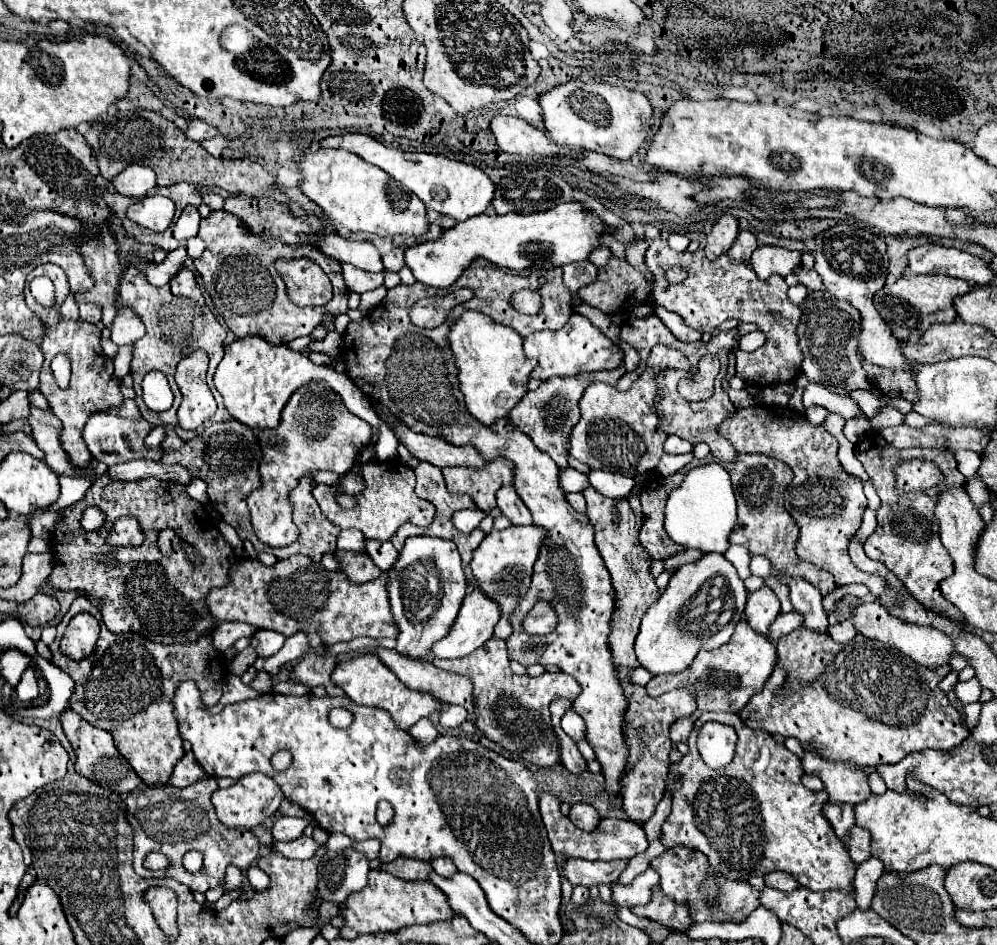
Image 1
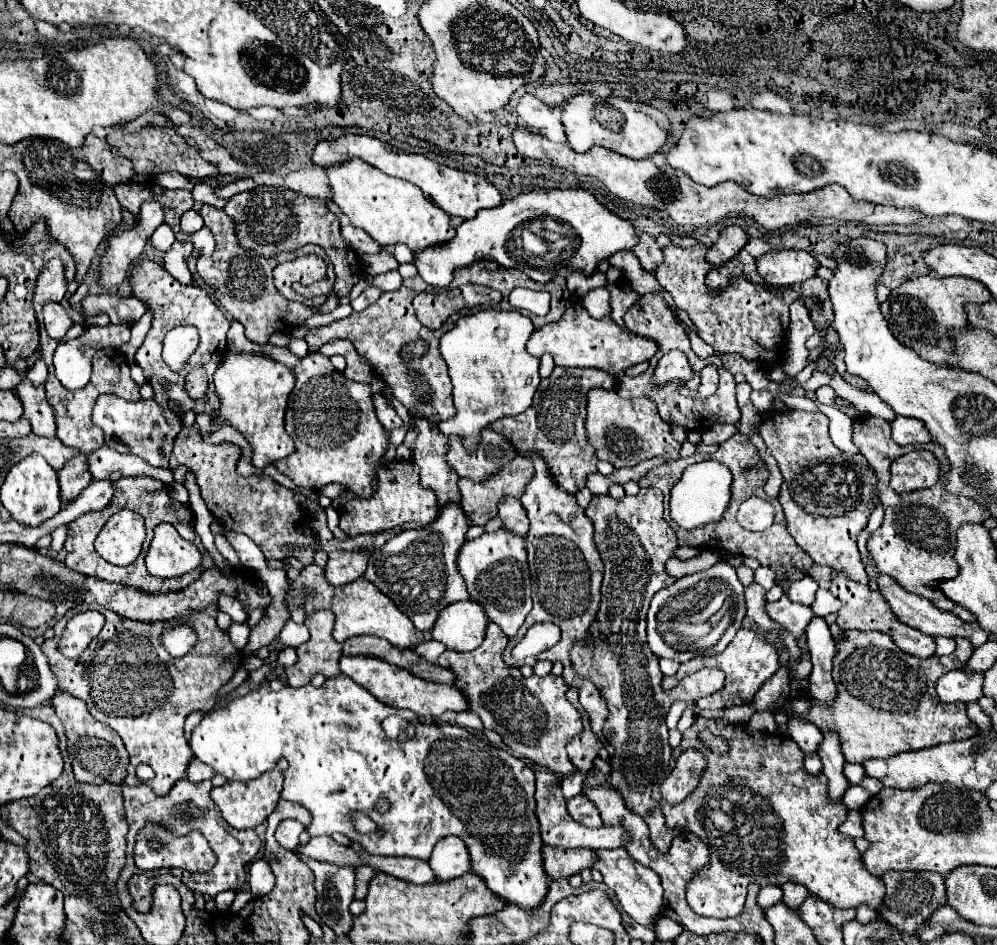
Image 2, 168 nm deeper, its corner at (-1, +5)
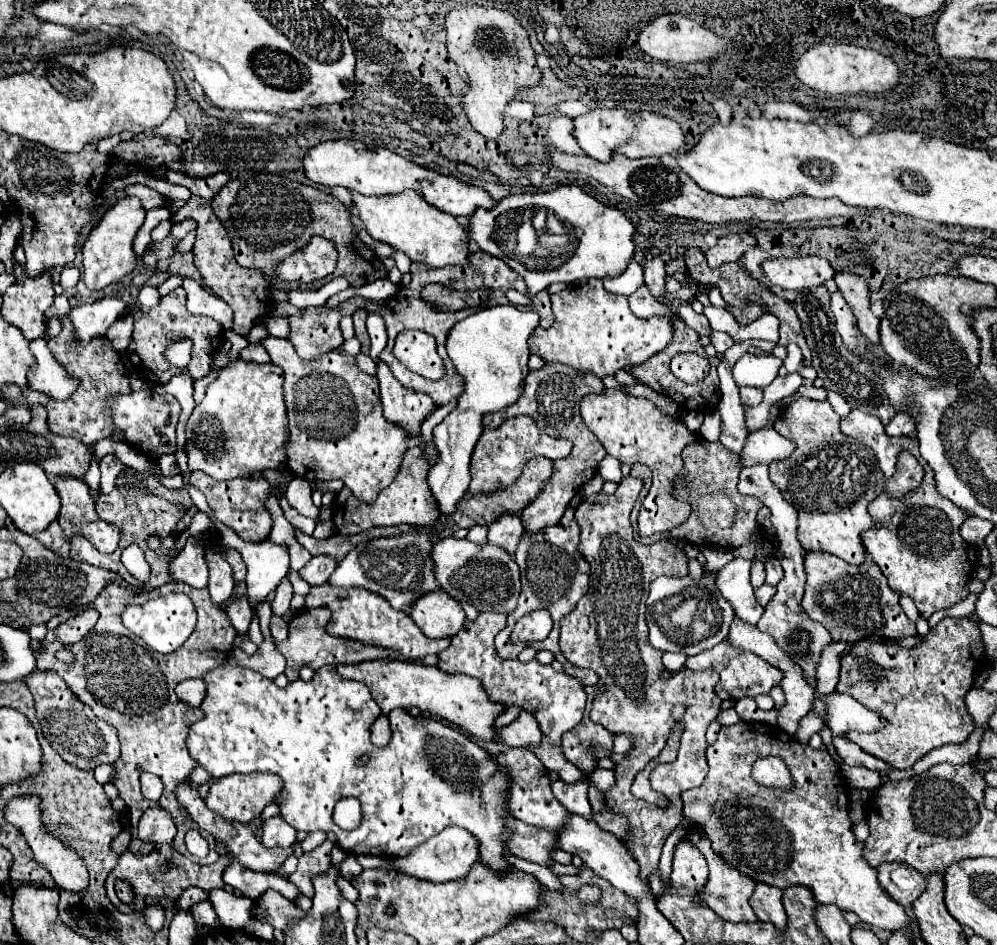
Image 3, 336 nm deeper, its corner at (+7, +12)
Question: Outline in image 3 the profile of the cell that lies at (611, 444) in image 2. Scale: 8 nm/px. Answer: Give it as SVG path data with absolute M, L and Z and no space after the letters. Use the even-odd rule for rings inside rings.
M606 389L604 395L586 395L580 403L582 419L588 429L600 439L606 453L616 457L620 463L642 463L648 465L654 473L654 485L651 486L638 515L638 535L650 537L654 533L670 531L682 525L692 507L686 501L674 497L674 479L684 477L684 461L680 457L682 449L688 443L700 439L698 433L690 431L678 417L664 415L650 399L632 397L622 389Z

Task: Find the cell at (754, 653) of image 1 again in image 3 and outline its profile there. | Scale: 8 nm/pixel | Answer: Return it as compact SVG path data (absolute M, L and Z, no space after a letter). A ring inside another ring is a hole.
M728 641L720 643L720 647L712 647L700 655L694 655L686 661L688 669L714 669L720 675L720 683L716 685L716 693L720 695L720 699L730 699L730 701L738 701L742 697L754 697L758 693L768 695L772 687L780 685L782 681L782 671L778 671L776 667L772 667L770 663L766 663L764 659L760 659L754 653L748 651L740 651L738 647L728 645Z

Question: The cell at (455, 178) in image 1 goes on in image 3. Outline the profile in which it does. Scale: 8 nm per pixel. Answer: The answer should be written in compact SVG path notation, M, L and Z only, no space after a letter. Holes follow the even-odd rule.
M338 139L338 141L326 141L310 149L310 153L304 159L304 173L308 179L312 179L318 185L324 187L346 187L352 191L358 191L362 195L394 195L402 193L404 189L416 191L426 203L432 207L450 213L454 217L466 215L472 217L476 209L492 209L494 199L480 187L466 185L454 177L444 177L436 171L418 167L404 157L392 153L390 149L378 149L378 151L356 151L356 141Z

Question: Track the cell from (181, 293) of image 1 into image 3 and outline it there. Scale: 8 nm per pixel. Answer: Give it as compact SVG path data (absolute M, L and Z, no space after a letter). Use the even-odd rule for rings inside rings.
M178 287L176 291L162 297L160 305L154 307L152 313L134 313L134 335L128 345L128 357L146 379L168 383L170 377L178 373L178 367L166 363L164 351L170 343L178 339L190 339L192 341L191 360L184 371L192 373L194 379L201 379L210 371L210 358L216 351L216 347L220 345L220 335L222 335L222 327L214 319L196 317L188 313L184 289Z

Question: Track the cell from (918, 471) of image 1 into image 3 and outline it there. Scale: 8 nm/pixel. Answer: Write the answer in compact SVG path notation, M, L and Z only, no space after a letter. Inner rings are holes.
M796 399L780 411L774 429L796 443L794 455L784 459L784 463L770 465L770 479L780 487L784 499L798 509L798 539L802 547L806 551L832 553L852 565L864 563L866 549L860 535L874 527L868 503L884 489L898 499L920 487L924 471L916 457L902 451L897 457L896 475L884 477L874 451L840 431L840 417L828 401Z

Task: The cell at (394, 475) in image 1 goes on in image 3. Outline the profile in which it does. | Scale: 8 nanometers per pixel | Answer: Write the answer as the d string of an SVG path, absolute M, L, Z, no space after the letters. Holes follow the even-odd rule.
M422 447L408 449L394 483L390 487L386 487L384 491L380 491L374 505L360 503L352 493L338 495L338 499L334 501L334 509L332 509L336 529L344 535L354 535L354 533L368 531L372 527L392 527L392 525L402 525L402 523L408 523L408 525L436 523L440 519L440 511L438 511L438 503L428 487L428 481L426 481L428 471L430 471L430 463L424 457L424 449Z

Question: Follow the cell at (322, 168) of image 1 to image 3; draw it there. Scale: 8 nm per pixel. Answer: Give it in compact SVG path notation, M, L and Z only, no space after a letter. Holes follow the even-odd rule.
M350 191L352 197L354 197L354 207L358 209L360 213L360 219L364 221L366 225L366 231L378 239L378 241L384 241L388 243L390 247L394 247L396 251L402 251L406 253L412 261L416 263L424 263L424 265L430 265L430 267L446 267L446 265L458 265L458 267L464 267L468 263L468 233L466 229L456 221L456 217L444 213L444 211L438 211L436 207L428 205L416 191L404 191L400 195L384 195L384 197L366 197L366 195L356 195L354 191Z

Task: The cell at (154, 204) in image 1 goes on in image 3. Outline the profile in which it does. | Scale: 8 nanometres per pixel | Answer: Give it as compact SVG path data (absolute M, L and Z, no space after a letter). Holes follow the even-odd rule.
M122 197L118 199L92 227L88 239L82 243L82 265L84 265L84 281L86 287L92 291L102 291L112 283L122 281L136 269L136 253L132 249L134 237L142 227L146 211L136 197Z

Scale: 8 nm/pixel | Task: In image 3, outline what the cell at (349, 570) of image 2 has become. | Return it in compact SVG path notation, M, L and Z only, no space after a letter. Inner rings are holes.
M312 557L300 571L298 575L310 583L310 585L322 585L328 581L328 575L332 575L332 567L336 563L332 563L332 559L328 557Z

